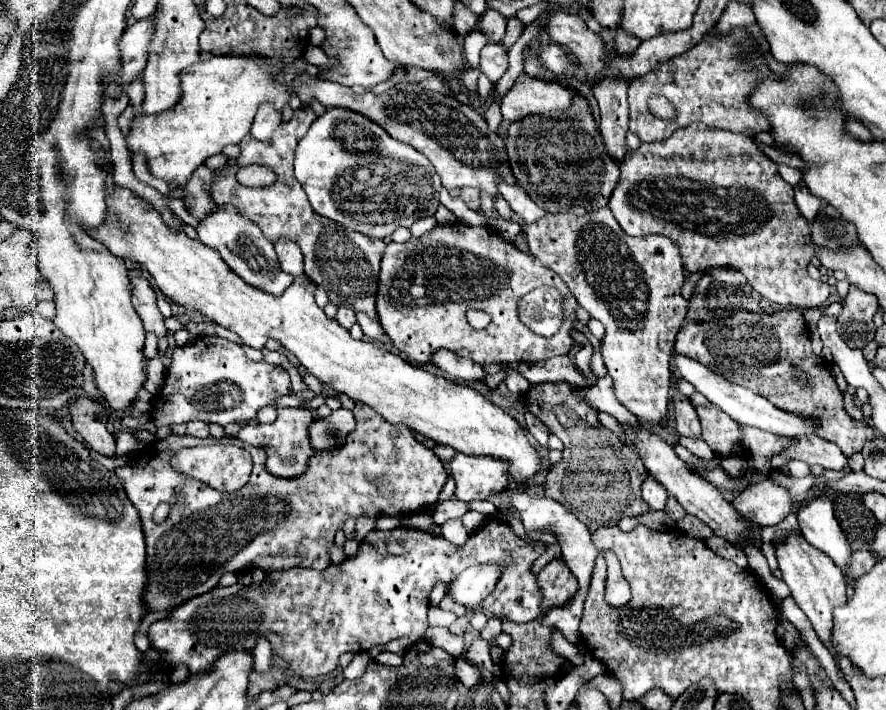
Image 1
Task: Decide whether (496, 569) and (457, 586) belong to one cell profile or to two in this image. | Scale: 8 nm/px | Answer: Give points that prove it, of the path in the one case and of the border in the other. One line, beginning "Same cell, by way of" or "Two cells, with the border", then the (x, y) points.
Same cell, by way of (476, 581)

